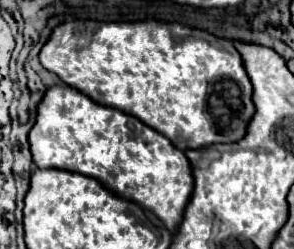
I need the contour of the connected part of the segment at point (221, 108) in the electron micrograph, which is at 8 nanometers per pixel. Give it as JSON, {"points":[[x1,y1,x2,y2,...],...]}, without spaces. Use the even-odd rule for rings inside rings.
{"points":[[69,20,53,28,47,44,39,52,39,62,65,84,81,90,97,104,113,106,165,134,165,138,169,138,179,150,201,148,217,142,237,142,245,136,245,128,253,116,251,86,241,56,227,38,217,38,205,30,197,30,197,40,189,40,193,34,195,28,157,20,93,22,87,26]]}

